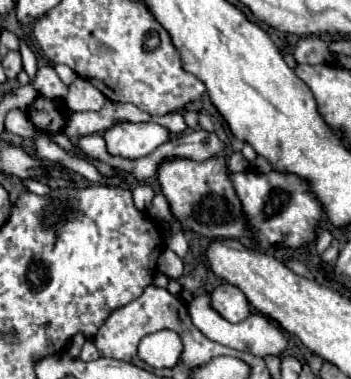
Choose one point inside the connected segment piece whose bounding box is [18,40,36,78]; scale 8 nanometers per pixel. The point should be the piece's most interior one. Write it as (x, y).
(28, 58)

